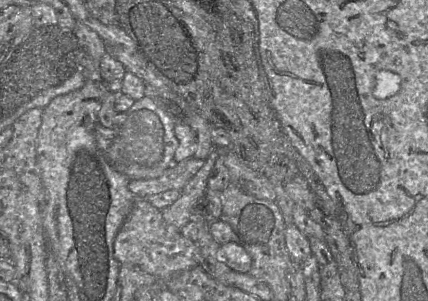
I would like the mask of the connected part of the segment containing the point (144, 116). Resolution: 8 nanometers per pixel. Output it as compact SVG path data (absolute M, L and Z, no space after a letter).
M148 96L136 100L125 113L118 113L117 126L106 128L99 122L95 127L98 148L105 154L108 163L117 171L127 175L131 180L152 179L160 177L175 161L174 156L179 141L174 132L175 122Z

